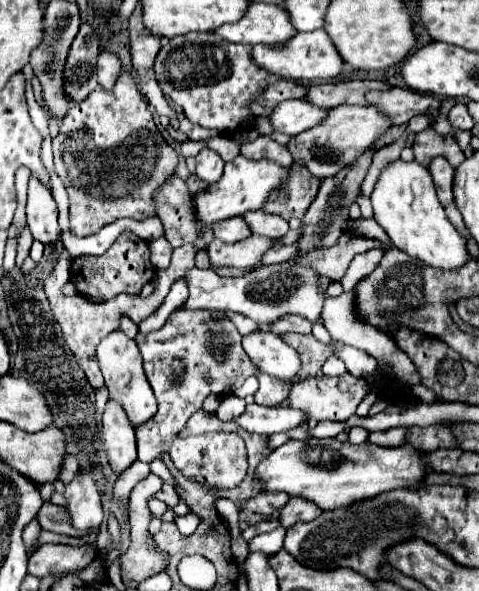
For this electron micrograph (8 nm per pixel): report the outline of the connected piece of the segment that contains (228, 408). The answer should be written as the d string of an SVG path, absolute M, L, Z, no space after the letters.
M227 395L221 399L221 405L217 407L215 415L219 415L221 421L233 421L237 415L241 415L245 411L245 399Z

